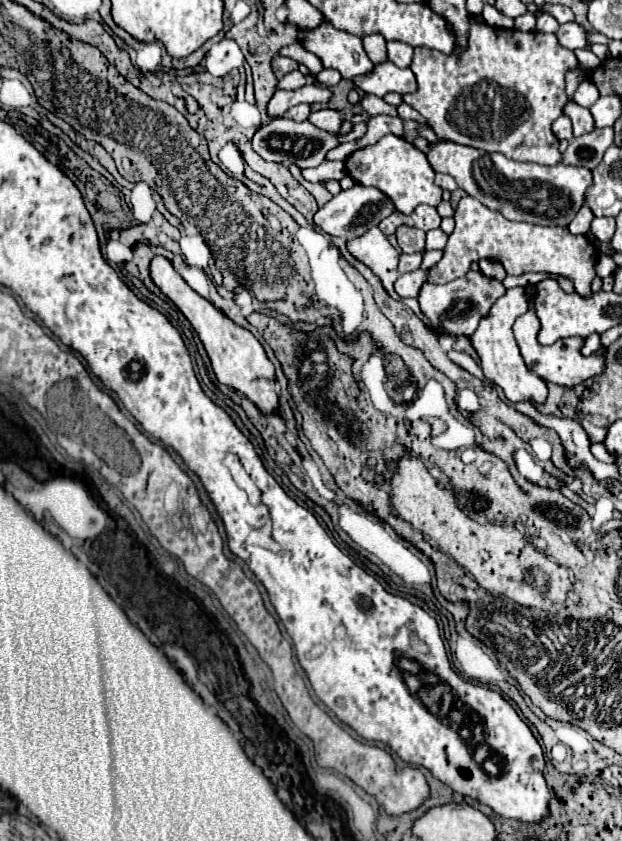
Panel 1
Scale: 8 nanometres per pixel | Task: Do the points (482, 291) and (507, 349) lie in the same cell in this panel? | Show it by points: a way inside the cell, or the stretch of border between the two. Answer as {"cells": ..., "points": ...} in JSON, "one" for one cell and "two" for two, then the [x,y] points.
{"cells":"two","points":[[470,338],[470,335],[478,328],[479,322],[484,318],[484,315],[488,314],[492,305],[507,290]]}

